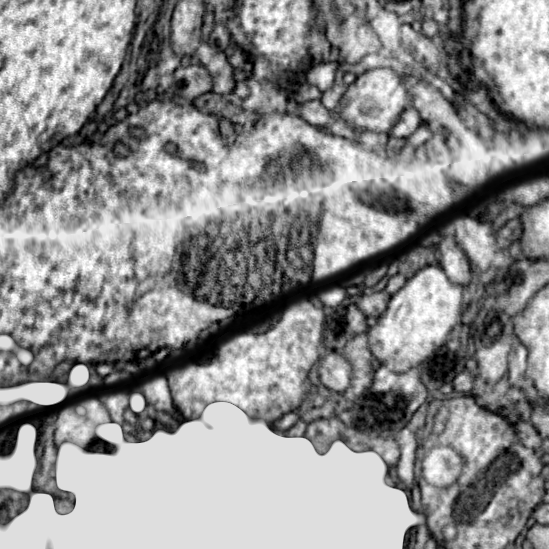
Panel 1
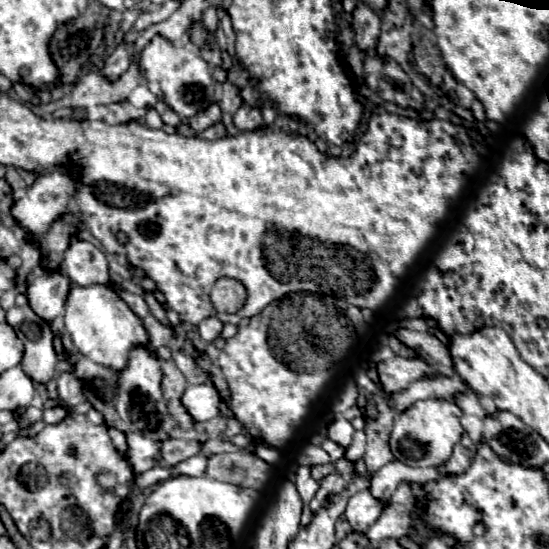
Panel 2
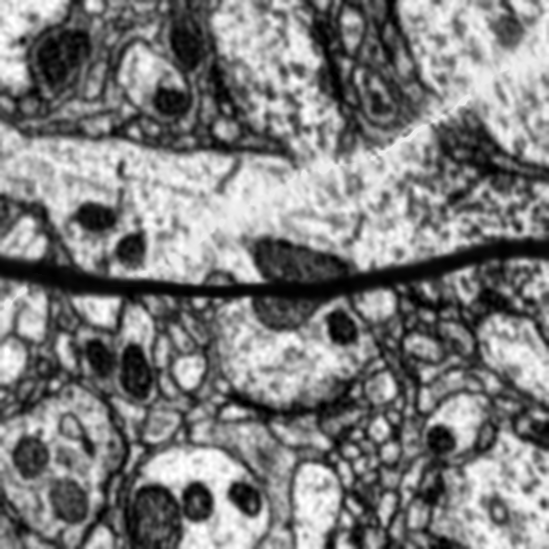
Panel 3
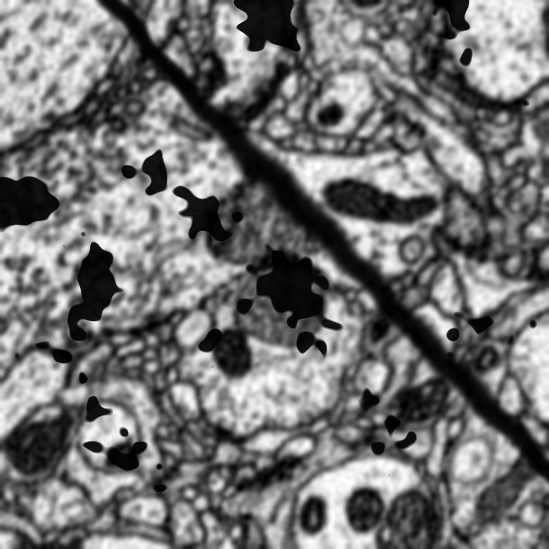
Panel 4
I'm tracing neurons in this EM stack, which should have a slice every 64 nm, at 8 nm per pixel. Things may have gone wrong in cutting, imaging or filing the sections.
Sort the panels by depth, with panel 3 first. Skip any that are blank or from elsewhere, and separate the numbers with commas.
3, 2, 4, 1

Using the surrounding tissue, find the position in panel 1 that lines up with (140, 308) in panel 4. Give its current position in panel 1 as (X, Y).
(125, 340)

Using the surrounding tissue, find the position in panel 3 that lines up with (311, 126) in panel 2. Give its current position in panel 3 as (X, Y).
(292, 139)

